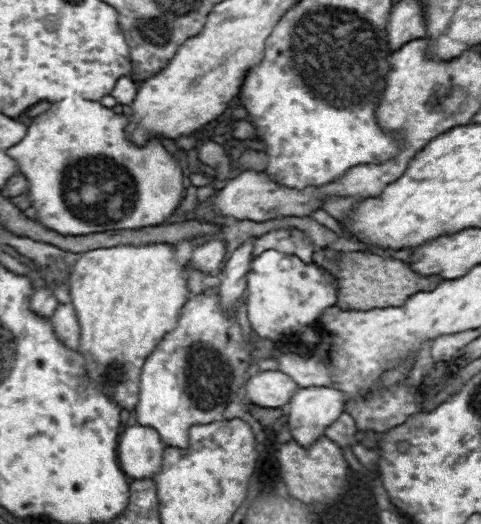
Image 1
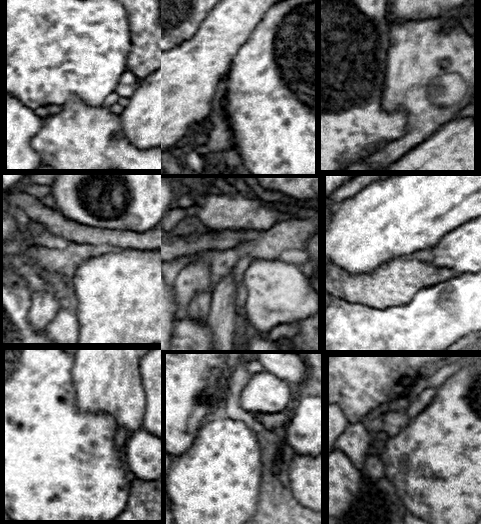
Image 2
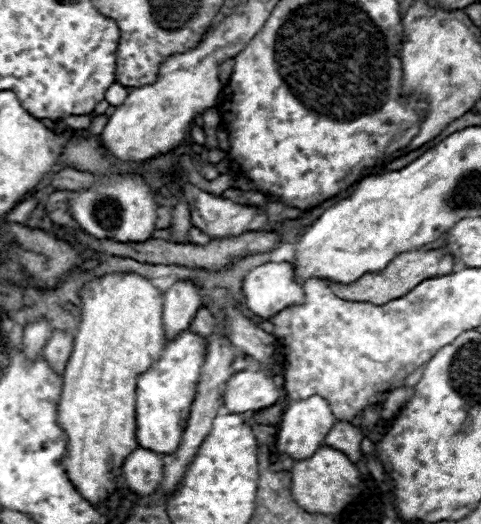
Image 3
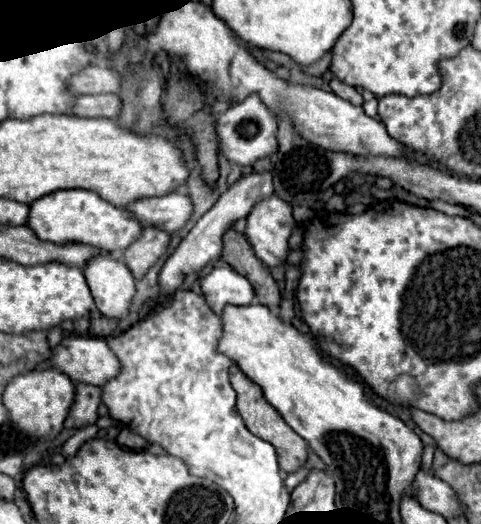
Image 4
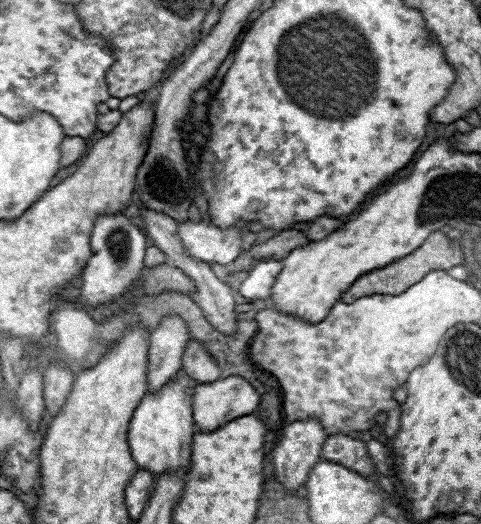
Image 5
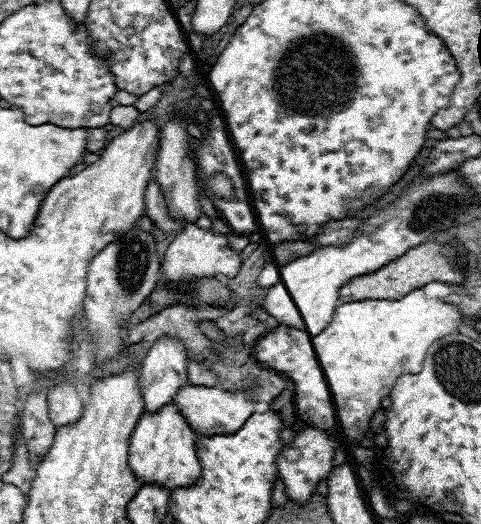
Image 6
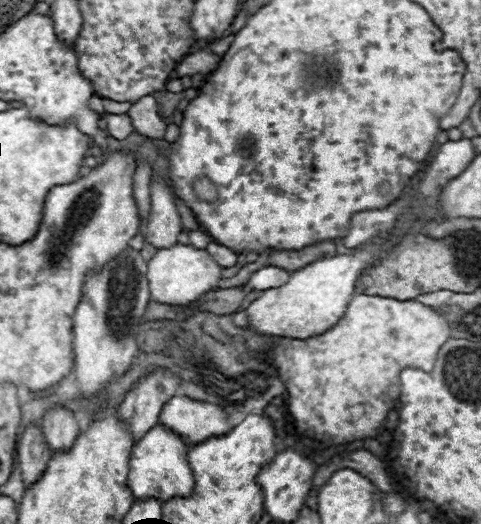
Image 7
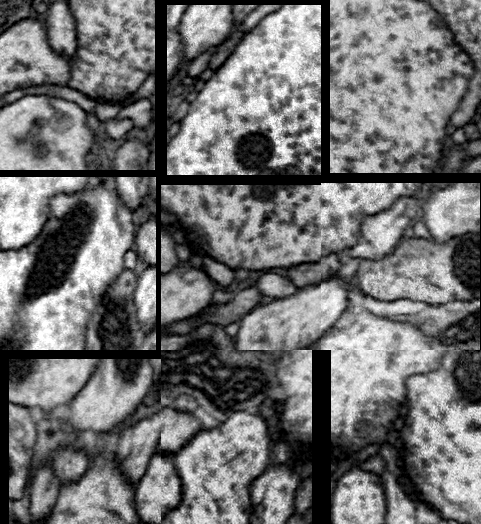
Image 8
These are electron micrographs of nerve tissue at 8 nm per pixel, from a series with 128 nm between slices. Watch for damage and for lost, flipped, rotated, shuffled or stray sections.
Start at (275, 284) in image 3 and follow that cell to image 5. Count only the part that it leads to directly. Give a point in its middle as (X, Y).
(260, 284)

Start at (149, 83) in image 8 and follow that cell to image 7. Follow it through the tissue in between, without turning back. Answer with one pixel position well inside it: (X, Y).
(112, 107)

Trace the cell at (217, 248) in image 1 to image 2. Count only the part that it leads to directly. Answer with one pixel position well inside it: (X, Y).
(194, 279)

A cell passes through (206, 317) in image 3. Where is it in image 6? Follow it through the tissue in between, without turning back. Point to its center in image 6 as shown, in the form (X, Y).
(200, 377)

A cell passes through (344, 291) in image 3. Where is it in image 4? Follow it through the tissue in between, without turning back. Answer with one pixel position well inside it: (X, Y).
(262, 420)

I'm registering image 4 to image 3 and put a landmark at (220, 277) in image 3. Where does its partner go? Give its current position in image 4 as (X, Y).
(221, 245)

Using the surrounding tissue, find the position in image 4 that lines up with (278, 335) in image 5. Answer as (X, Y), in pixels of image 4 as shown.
(178, 315)

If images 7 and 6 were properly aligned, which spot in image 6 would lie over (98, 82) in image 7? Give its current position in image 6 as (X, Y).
(108, 78)

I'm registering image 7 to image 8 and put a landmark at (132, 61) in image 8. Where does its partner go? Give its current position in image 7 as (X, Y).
(138, 67)

